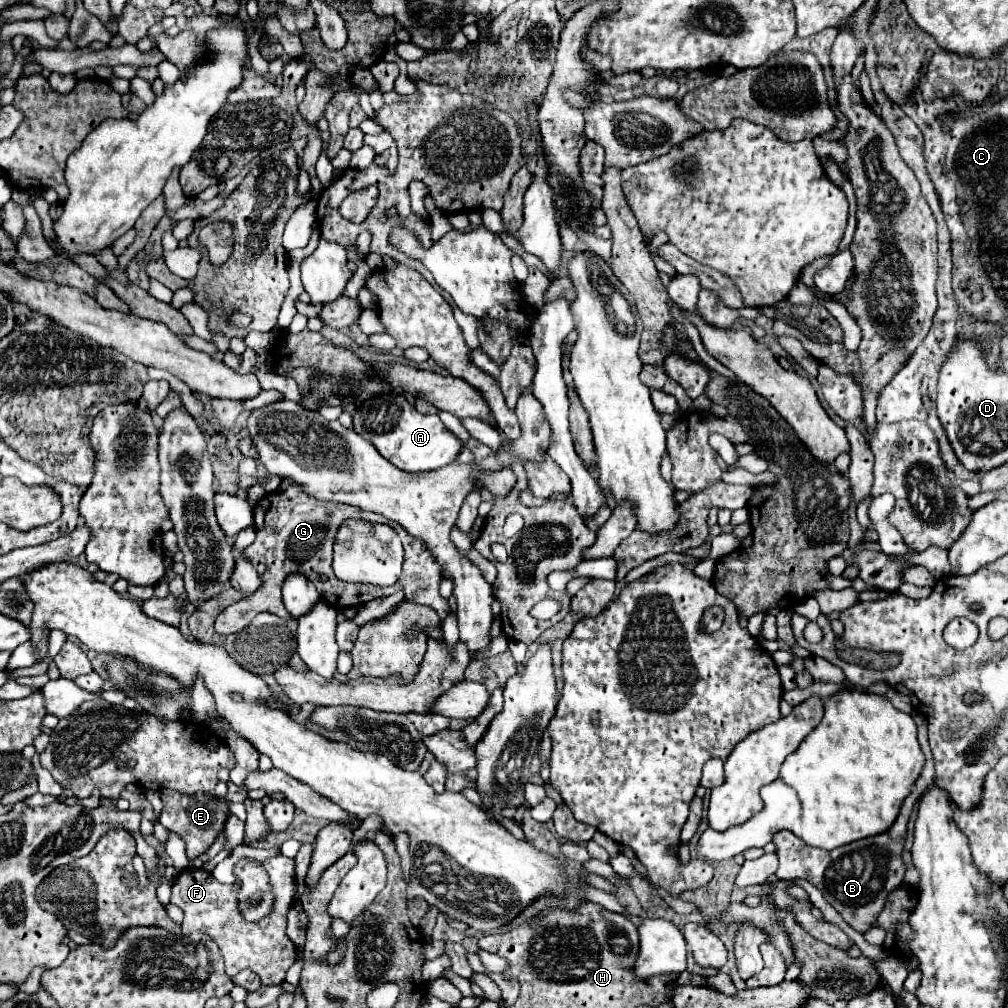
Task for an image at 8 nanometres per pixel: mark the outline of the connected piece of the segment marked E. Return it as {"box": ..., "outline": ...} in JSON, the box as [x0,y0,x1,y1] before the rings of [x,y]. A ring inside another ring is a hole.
{"box":[158,791,228,859],"outline":[[[160,791],[160,797],[164,803],[164,811],[158,815],[158,823],[166,827],[168,831],[176,831],[184,839],[186,853],[190,859],[204,853],[212,845],[214,837],[222,833],[222,825],[228,815],[228,803],[220,803],[212,793],[210,795],[206,793],[182,795],[178,791]]]}

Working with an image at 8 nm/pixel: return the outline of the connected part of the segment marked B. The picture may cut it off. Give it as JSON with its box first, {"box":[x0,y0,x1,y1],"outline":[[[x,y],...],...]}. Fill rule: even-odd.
{"box":[774,711,934,933],"outline":[[[914,711],[912,717],[916,721],[917,737],[922,753],[926,755],[926,765],[924,765],[920,779],[918,779],[920,785],[914,783],[916,787],[904,799],[902,811],[898,813],[898,819],[894,821],[890,831],[886,831],[886,835],[876,835],[874,839],[862,839],[858,843],[850,843],[850,845],[834,849],[834,851],[822,851],[816,847],[808,847],[792,831],[778,831],[774,835],[776,853],[780,859],[780,867],[776,871],[776,877],[778,879],[800,877],[800,879],[810,881],[812,885],[816,885],[822,891],[822,895],[844,917],[844,921],[850,923],[860,933],[866,933],[870,929],[870,923],[874,921],[874,917],[884,907],[884,899],[888,897],[888,893],[894,891],[904,881],[906,867],[902,863],[900,853],[904,849],[906,823],[908,823],[908,817],[912,813],[912,807],[918,803],[918,797],[922,795],[922,791],[926,791],[926,787],[934,779],[934,759],[932,759],[932,751],[930,751],[929,746],[926,719],[920,711]]]}

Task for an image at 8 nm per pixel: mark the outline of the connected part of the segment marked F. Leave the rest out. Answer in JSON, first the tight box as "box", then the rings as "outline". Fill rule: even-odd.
{"box":[172,853,296,985],"outline":[[[278,853],[276,857],[264,859],[260,863],[270,877],[270,889],[274,893],[274,907],[272,911],[256,923],[244,919],[238,907],[238,885],[224,885],[218,883],[212,873],[204,869],[184,869],[172,883],[172,903],[184,911],[182,933],[188,935],[192,931],[204,931],[212,939],[218,941],[218,947],[226,961],[226,975],[236,977],[242,969],[252,969],[260,975],[262,985],[282,983],[286,971],[296,961],[296,945],[286,935],[286,915],[294,903],[294,889],[296,889],[296,861]]]}

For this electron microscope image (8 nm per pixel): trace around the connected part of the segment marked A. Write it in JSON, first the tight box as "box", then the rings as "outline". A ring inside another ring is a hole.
{"box":[352,391,462,473],"outline":[[[392,391],[362,401],[362,405],[356,407],[352,421],[352,429],[366,441],[370,441],[384,459],[394,463],[394,467],[410,473],[434,471],[438,467],[444,467],[456,459],[462,447],[458,437],[444,427],[438,415],[418,413],[404,395],[396,395]]]}

